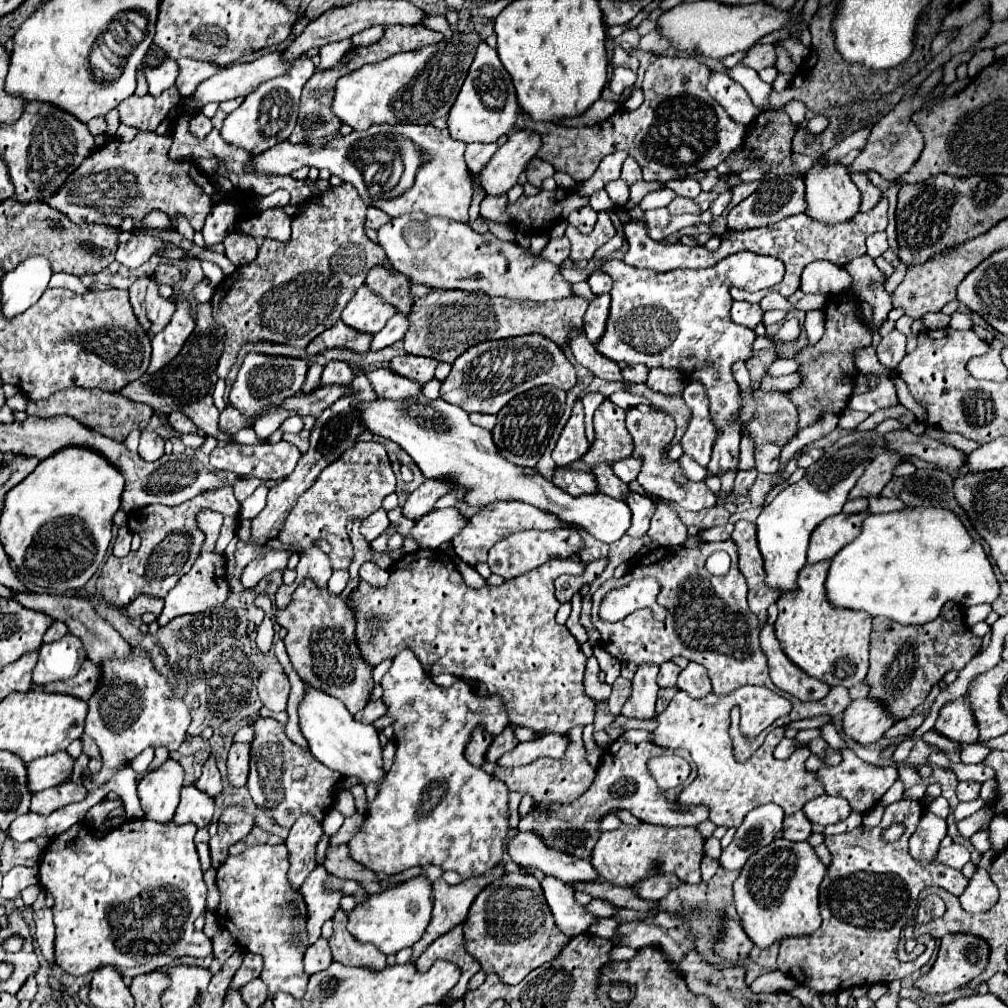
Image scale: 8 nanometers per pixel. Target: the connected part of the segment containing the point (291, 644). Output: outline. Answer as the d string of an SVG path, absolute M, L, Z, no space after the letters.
M305 579L305 583L293 593L291 605L285 611L277 611L277 623L287 629L287 637L283 639L287 655L303 683L341 699L349 713L357 713L367 705L373 691L373 667L369 667L359 655L353 633L355 617L347 607L347 599L329 595L325 589L317 589Z

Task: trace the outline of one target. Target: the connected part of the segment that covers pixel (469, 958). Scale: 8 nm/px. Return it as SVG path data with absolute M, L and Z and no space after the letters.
M463 923L453 927L453 931L447 931L445 935L441 935L441 939L435 939L423 953L421 957L417 959L417 969L419 971L427 971L429 965L435 961L435 959L447 959L447 961L453 961L455 965L461 967L461 979L459 983L453 987L453 991L449 991L447 997L463 997L465 991L467 991L467 983L469 979L481 971L477 959L473 959L473 955L469 955L465 951L465 937L463 937Z

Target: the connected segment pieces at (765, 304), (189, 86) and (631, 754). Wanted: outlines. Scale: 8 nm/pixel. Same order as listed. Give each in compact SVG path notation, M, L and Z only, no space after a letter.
M769 293L769 295L765 295L763 299L761 299L761 309L763 311L773 311L773 309L781 309L781 311L789 311L789 309L793 308L793 305L783 297L783 295L779 295L779 293Z
M181 57L179 61L179 77L177 77L177 87L179 93L183 97L193 95L193 91L211 75L215 75L221 67L209 61L199 61L199 59L189 59L189 57Z
M617 739L605 749L605 755L593 785L577 801L569 805L553 805L547 813L533 809L527 817L521 819L519 831L535 831L539 837L547 841L549 847L587 859L601 835L597 825L599 817L615 809L627 809L641 821L669 825L669 827L675 827L675 825L687 827L687 825L699 825L701 821L705 821L709 817L709 807L705 805L679 807L675 799L667 795L667 791L661 791L661 787L653 783L647 761L655 755L663 755L663 749L655 747L653 743L629 743L629 741Z

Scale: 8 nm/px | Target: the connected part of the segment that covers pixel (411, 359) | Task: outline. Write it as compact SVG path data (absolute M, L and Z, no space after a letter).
M401 355L401 357L393 357L389 367L403 375L403 377L411 377L415 381L419 381L421 385L425 385L427 381L433 379L435 375L435 367L439 365L439 361L435 359L425 359L425 357L417 357L417 355Z

